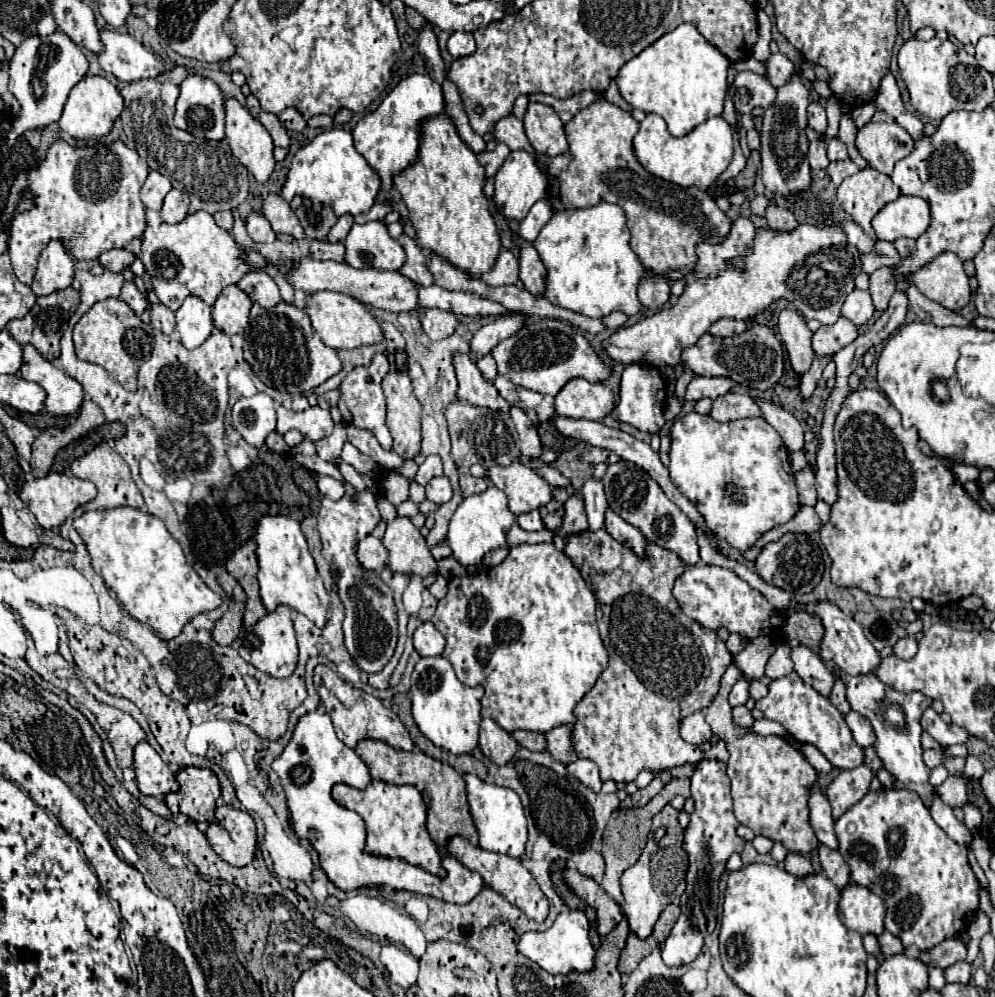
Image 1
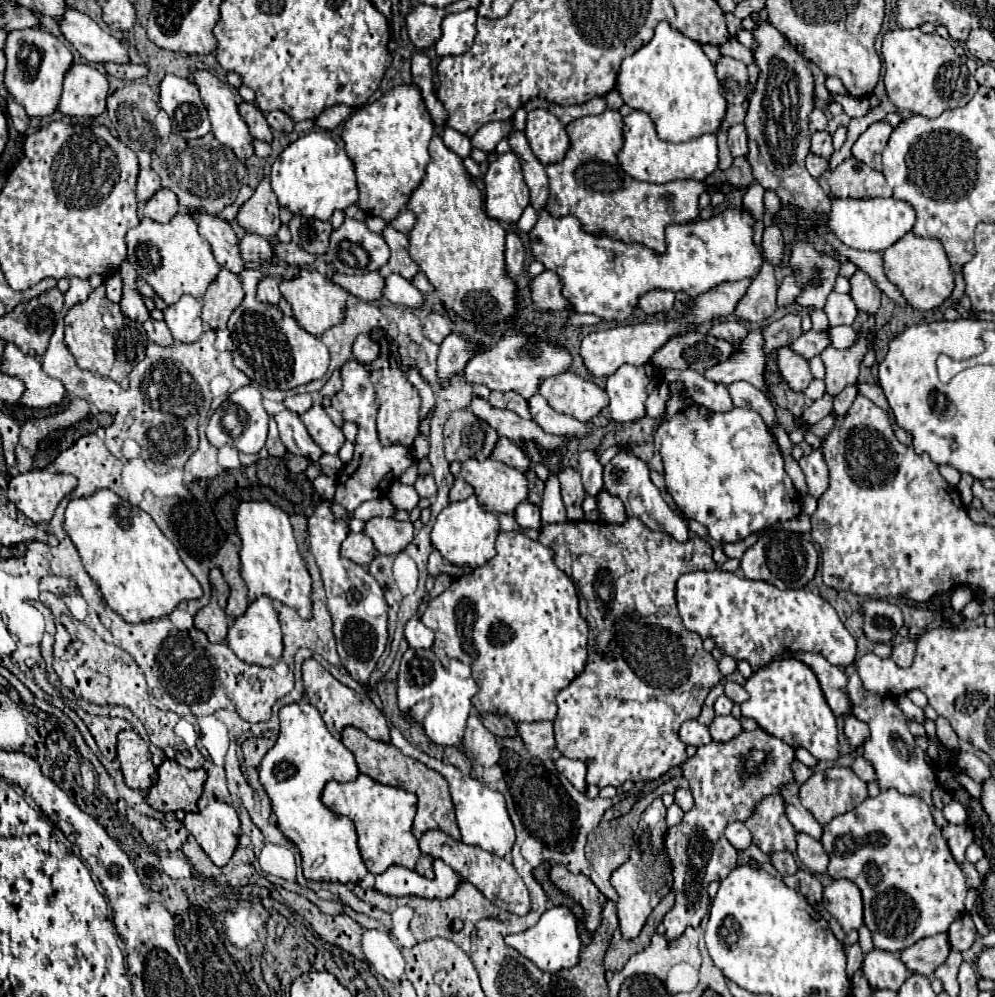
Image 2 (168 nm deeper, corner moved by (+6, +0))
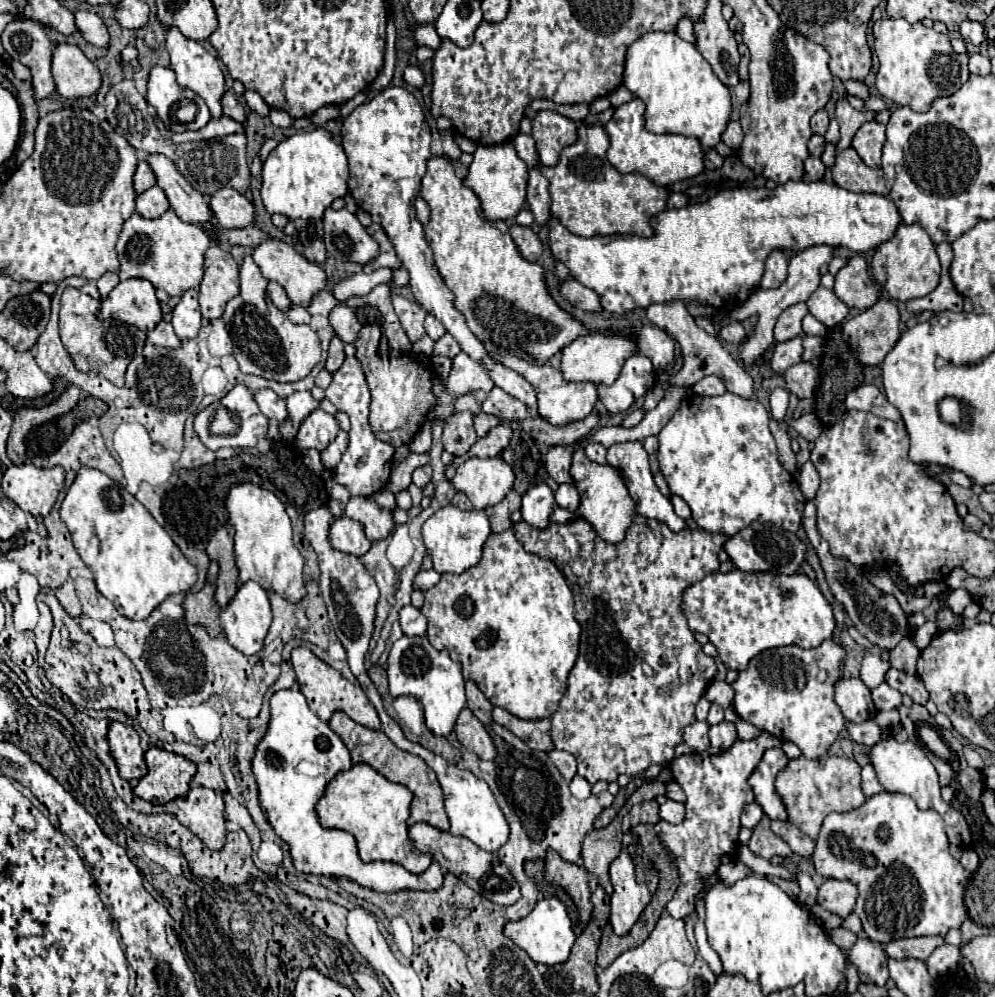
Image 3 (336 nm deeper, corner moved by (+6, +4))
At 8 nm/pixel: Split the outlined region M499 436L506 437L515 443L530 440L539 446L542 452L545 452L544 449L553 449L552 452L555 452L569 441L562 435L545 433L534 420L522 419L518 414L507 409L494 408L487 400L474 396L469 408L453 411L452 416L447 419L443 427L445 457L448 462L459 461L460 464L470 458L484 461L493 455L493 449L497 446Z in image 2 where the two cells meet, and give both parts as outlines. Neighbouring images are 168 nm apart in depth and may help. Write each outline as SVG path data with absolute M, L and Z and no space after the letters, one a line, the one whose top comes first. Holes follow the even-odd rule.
M477 396L471 399L469 409L478 416L478 419L486 421L490 427L493 427L499 436L506 437L515 443L530 440L539 446L542 452L545 452L544 449L553 449L552 452L555 452L569 441L562 435L545 433L534 420L522 419L518 414L507 409L494 408L487 400Z
M469 408L453 411L443 427L444 452L448 462L459 461L461 464L470 458L478 459L478 461L491 458L498 439L499 435L493 427L490 427L486 421L478 419L478 416L474 415Z

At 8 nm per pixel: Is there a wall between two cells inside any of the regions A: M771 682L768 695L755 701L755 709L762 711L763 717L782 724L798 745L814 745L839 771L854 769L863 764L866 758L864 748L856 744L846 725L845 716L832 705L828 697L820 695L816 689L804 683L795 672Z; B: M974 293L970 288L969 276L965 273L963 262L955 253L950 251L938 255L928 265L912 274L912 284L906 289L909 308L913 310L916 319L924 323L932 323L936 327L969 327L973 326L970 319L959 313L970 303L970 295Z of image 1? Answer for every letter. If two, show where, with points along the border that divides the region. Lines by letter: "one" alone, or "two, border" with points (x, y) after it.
A: one
B: two, border (912, 284), (931, 300), (958, 312)

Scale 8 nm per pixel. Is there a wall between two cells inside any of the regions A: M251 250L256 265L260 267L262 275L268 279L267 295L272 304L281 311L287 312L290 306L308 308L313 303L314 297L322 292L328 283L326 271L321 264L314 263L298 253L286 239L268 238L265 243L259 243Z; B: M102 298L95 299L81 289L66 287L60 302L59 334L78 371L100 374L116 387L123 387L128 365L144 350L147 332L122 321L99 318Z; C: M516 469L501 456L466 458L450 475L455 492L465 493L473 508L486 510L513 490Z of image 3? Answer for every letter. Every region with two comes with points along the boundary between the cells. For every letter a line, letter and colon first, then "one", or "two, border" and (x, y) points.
A: two, border (268, 282), (270, 280), (277, 282), (283, 288), (291, 305)
B: one
C: one

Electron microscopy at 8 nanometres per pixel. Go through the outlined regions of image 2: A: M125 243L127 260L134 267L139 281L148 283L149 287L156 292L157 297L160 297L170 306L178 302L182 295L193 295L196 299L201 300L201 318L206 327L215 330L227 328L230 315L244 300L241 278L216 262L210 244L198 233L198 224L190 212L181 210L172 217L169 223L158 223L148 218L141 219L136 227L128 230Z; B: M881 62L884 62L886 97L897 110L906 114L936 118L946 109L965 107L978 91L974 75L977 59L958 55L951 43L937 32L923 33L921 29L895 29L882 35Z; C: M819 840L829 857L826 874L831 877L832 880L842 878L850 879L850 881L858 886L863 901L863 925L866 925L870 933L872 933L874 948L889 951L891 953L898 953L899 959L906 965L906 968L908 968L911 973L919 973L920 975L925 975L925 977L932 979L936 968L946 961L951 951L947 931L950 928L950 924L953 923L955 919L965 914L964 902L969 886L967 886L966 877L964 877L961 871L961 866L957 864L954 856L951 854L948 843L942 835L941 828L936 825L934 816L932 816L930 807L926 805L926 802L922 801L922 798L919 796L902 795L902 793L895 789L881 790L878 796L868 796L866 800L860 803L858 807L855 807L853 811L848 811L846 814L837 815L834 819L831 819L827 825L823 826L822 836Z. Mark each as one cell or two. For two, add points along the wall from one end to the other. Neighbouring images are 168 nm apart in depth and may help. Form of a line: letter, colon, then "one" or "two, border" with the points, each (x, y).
A: two, border (221, 267), (203, 293), (202, 299)
B: one
C: two, border (946, 934), (936, 933), (929, 937), (920, 938), (898, 953)

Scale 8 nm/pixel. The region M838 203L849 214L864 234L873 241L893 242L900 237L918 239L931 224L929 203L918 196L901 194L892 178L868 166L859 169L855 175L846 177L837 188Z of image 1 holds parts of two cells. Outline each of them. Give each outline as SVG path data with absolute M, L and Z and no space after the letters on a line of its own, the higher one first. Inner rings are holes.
M869 166L846 177L837 188L837 202L873 241L877 241L877 235L873 231L872 220L882 208L896 201L900 195L891 176Z
M901 194L872 220L877 240L893 242L900 237L918 239L931 224L929 203L918 196Z

